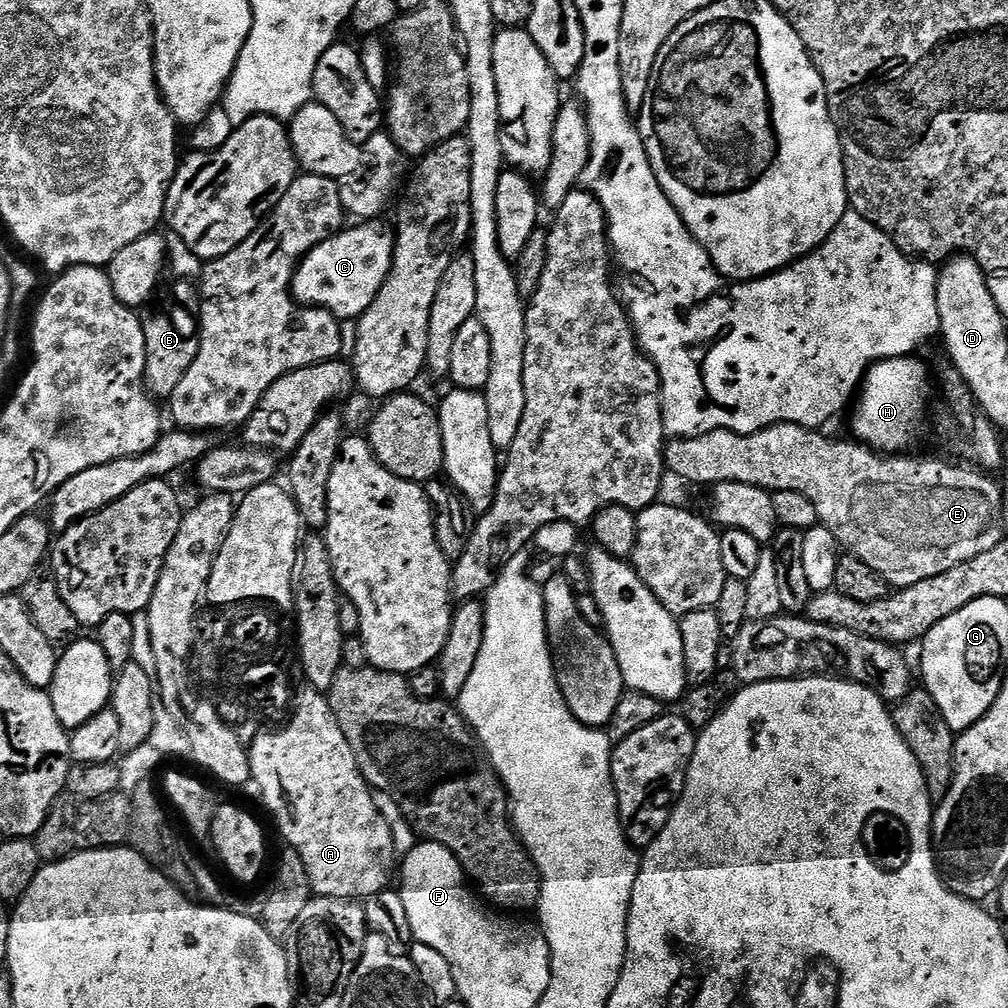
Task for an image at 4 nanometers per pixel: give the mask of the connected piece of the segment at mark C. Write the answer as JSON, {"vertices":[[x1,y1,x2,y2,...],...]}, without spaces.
{"vertices":[[360,222,357,228,345,227,328,240,324,240,314,250,304,255,292,275,291,294,301,306,324,308,337,320,355,321,374,302,382,282,392,269,392,245,394,236,391,231,383,232,375,228,375,223]]}

